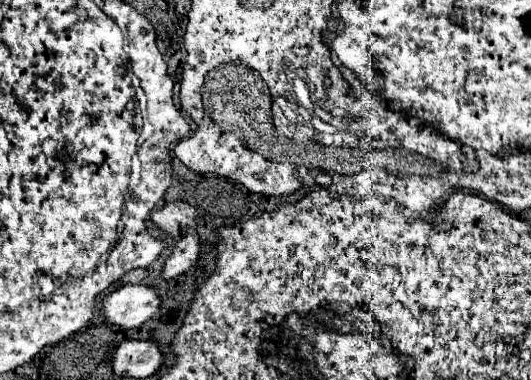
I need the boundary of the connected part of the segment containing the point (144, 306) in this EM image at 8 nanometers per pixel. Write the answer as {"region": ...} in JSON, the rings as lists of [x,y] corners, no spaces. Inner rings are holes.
{"region":[[[120,286],[104,296],[104,320],[122,330],[138,328],[158,312],[160,296],[148,286]]]}

